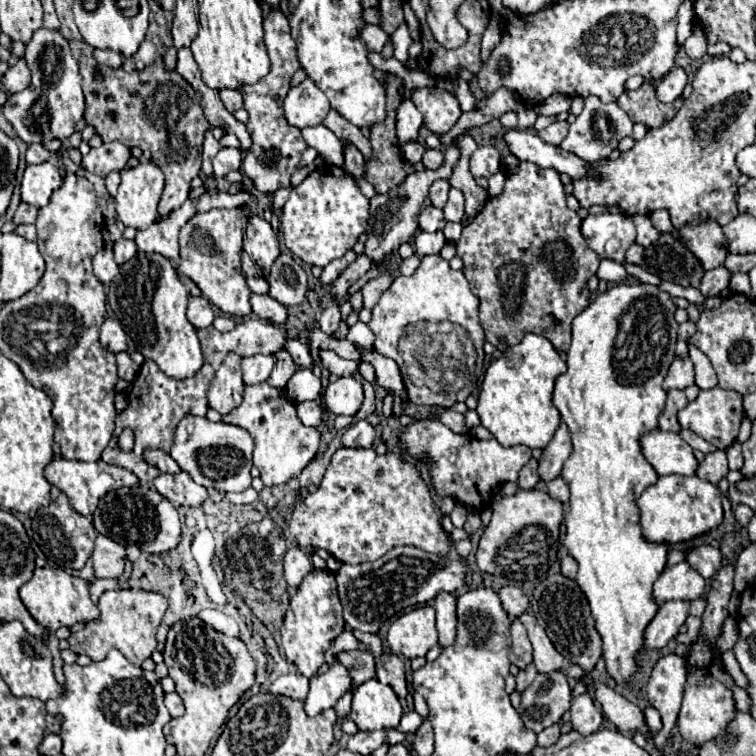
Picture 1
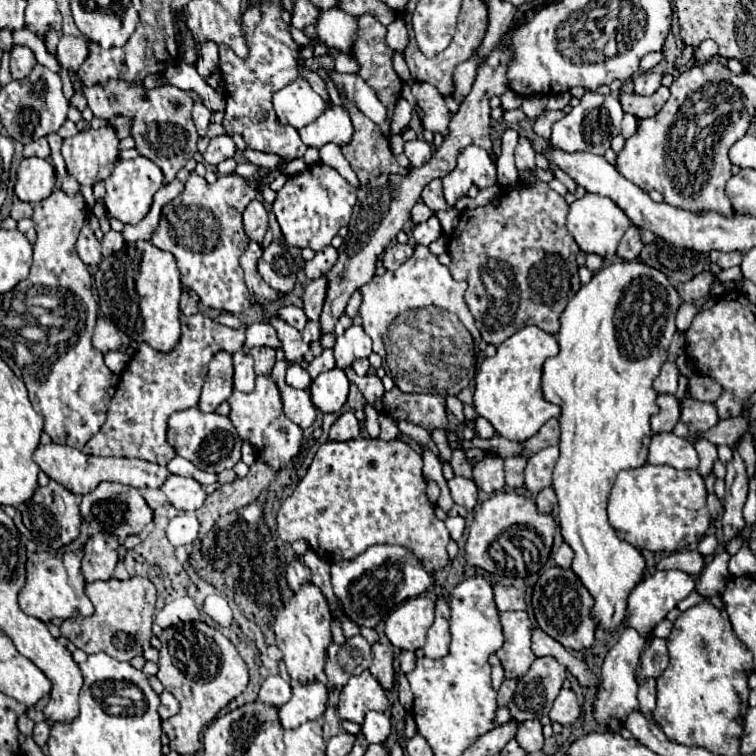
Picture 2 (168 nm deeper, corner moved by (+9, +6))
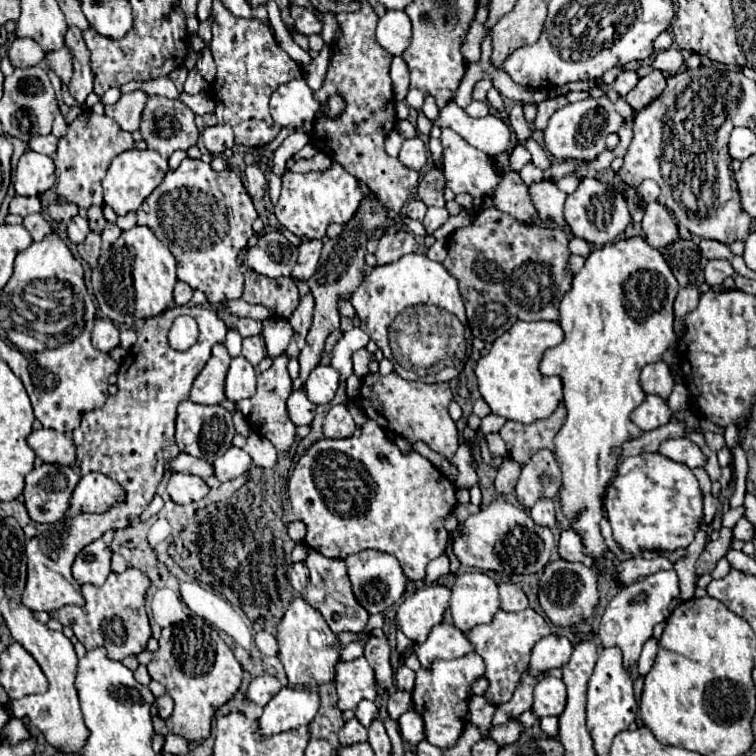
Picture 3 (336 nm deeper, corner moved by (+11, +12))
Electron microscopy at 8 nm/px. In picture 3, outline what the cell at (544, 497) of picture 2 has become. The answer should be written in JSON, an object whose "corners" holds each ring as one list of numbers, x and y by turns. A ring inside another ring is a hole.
{"corners":[[545,498,545,500,539,500,531,510,529,510,529,516,533,518,533,522,537,526,547,526,547,528,553,528,555,526,555,502]]}

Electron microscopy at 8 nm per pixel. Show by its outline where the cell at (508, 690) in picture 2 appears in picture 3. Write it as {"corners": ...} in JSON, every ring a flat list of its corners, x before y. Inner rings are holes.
{"corners":[[473,696,469,700,469,722,473,722,483,738,489,738,489,728,491,728,491,718,493,718,495,706,489,704,483,696]]}

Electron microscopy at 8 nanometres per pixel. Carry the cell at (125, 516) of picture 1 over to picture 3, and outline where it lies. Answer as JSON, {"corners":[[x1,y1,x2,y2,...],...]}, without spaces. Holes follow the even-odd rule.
{"corners":[[89,472,75,486,71,504,79,506,81,512,101,514,109,510,117,500,121,500,121,496,125,496,125,492,121,492,121,486,117,482,101,472]]}

